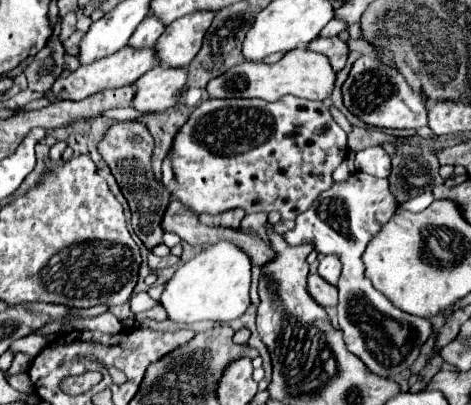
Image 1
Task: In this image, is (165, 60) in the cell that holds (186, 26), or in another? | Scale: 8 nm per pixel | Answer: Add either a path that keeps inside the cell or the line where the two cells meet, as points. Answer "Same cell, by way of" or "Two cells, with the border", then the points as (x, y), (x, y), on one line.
Same cell, by way of (171, 43)

